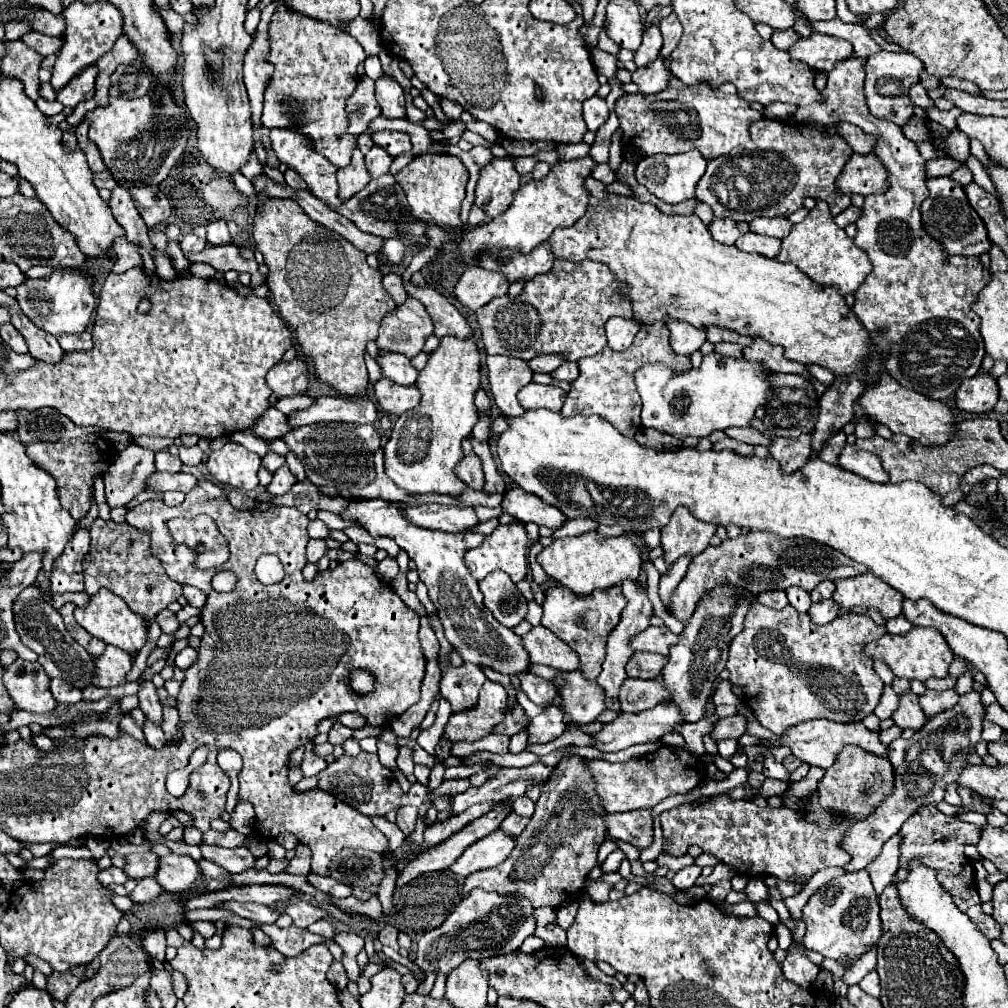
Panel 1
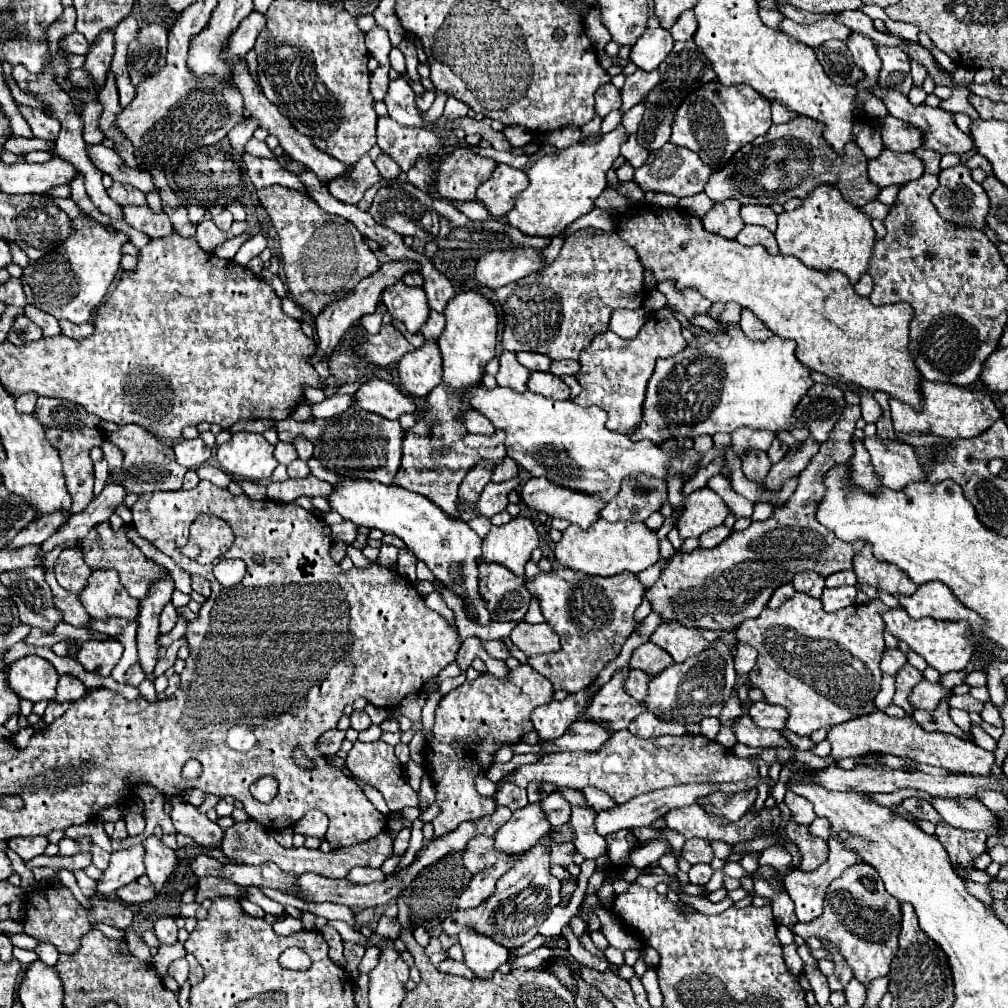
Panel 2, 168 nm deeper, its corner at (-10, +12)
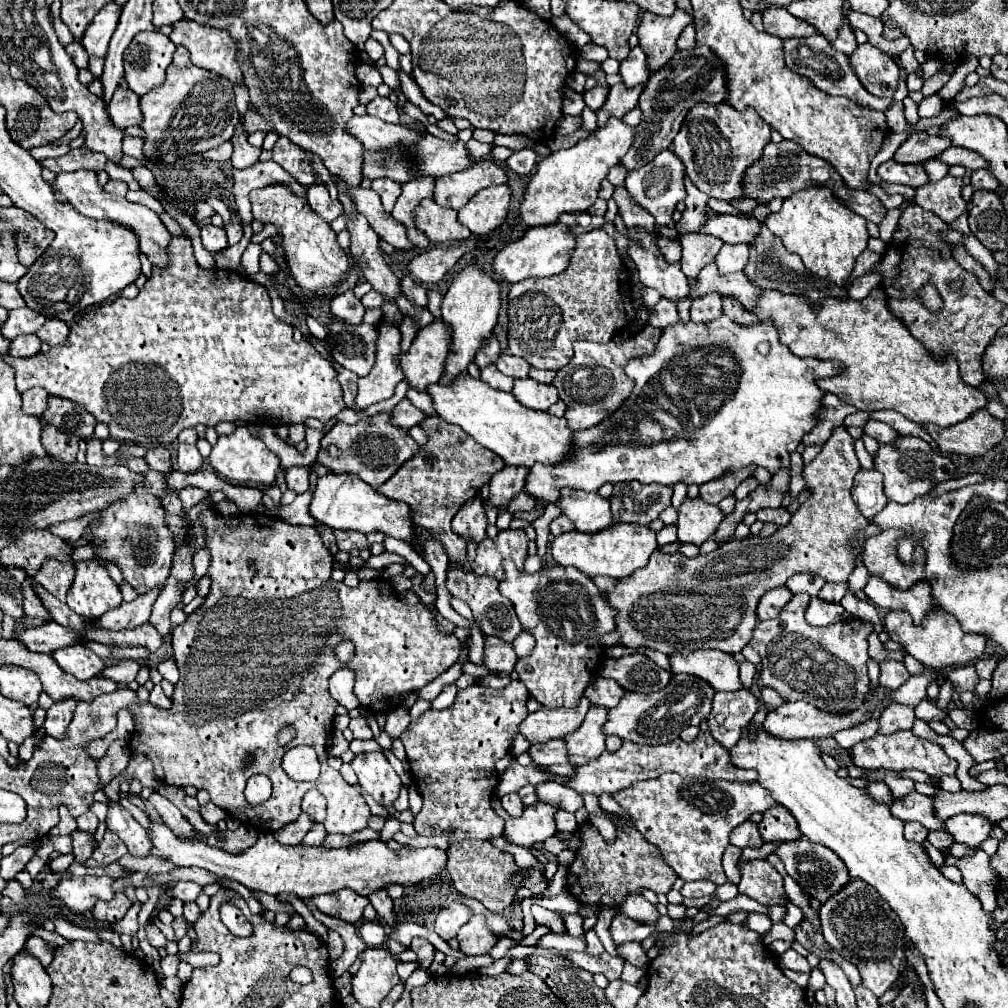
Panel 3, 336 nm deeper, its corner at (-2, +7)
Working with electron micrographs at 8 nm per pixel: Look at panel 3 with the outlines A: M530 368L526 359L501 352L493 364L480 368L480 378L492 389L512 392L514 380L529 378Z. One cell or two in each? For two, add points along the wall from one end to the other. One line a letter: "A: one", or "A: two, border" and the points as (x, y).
A: two, border (492, 364), (503, 374), (507, 374), (514, 379)

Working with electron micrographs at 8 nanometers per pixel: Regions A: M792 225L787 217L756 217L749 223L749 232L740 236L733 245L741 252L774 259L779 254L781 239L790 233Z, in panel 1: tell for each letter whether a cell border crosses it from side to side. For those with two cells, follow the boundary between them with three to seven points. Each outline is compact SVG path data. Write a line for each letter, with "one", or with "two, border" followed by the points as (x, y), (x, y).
A: two, border (749, 232), (762, 233), (766, 236), (780, 239)

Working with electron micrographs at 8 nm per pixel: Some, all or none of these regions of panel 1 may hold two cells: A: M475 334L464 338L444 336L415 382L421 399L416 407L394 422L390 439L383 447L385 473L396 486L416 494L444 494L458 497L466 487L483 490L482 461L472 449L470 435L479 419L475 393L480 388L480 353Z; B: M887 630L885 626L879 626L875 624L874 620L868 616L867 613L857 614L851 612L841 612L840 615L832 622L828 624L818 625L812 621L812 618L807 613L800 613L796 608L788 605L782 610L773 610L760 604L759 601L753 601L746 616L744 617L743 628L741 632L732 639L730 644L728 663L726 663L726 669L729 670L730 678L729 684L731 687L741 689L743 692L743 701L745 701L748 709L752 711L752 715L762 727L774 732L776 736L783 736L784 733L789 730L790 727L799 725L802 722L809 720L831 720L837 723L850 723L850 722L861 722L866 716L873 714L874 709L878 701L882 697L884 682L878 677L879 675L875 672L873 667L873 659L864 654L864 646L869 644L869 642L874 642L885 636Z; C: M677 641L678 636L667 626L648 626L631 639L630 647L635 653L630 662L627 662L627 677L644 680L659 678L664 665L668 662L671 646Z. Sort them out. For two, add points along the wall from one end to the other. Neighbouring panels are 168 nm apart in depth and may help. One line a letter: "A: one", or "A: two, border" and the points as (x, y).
A: two, border (469, 436), (460, 445), (463, 457), (454, 469), (455, 475), (466, 486)
B: one
C: two, border (635, 651), (659, 653), (666, 659)

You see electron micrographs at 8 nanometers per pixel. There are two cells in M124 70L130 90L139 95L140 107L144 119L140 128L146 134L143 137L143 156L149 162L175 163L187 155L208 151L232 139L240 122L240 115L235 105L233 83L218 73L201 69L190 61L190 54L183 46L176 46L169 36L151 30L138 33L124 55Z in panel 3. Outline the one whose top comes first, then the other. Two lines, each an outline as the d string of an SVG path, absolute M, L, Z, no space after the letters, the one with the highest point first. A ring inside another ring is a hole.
M159 31L138 33L124 55L124 78L130 90L142 96L162 85L176 49L169 36Z
M177 46L164 83L139 96L144 116L139 127L146 134L144 158L150 159L149 162L175 163L181 157L208 151L232 139L240 122L234 94L230 79L197 67L190 61L188 50Z

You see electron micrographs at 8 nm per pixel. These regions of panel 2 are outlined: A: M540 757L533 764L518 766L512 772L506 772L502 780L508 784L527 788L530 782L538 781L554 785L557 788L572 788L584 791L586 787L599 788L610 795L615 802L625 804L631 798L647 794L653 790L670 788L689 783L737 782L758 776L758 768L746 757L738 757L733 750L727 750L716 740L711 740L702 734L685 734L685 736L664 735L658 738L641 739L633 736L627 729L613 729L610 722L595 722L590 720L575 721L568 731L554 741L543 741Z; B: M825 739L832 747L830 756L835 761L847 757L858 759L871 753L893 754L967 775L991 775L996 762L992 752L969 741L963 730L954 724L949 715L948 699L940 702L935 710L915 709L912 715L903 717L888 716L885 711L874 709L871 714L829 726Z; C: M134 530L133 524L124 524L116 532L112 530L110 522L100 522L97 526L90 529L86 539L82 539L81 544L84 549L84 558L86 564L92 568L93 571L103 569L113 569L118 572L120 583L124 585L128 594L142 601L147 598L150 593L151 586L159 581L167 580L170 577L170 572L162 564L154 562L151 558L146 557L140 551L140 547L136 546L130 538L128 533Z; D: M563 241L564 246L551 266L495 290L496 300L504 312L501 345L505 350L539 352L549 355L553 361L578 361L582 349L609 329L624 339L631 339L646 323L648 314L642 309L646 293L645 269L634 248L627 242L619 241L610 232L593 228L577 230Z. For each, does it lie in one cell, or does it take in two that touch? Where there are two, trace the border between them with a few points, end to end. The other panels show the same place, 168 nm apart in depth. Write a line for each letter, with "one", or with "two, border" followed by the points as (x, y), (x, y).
A: two, border (615, 731), (607, 741), (595, 750), (573, 749), (543, 752)
B: two, border (911, 715), (926, 731), (949, 732), (967, 738)
C: one
D: two, border (641, 309), (616, 308), (610, 314), (608, 320), (609, 328)

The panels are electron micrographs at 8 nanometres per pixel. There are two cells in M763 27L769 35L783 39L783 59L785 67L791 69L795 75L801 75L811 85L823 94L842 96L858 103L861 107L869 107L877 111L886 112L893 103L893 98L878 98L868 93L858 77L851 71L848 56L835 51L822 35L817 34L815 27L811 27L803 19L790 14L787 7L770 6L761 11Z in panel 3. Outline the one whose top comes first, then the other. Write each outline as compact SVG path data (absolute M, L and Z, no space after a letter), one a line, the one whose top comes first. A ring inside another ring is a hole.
M770 6L761 11L761 15L765 32L783 40L811 37L817 34L815 27L790 14L787 7Z
M820 34L805 38L789 38L783 40L783 59L785 67L791 69L795 75L801 75L811 85L823 94L830 96L842 96L858 103L861 107L869 107L877 111L886 112L893 103L893 98L878 98L868 93L858 77L851 71L848 56L842 52L835 51L832 45L826 42Z

